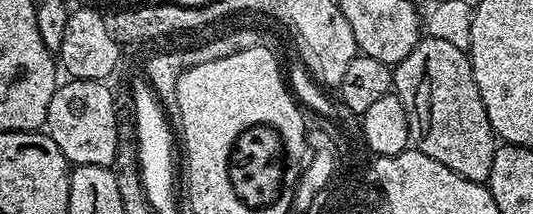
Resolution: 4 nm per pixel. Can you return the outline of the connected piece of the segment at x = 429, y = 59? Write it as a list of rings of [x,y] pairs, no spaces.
[[[426,35],[419,39],[416,48],[408,53],[408,57],[393,68],[393,73],[392,89],[404,105],[413,146],[420,153],[432,157],[432,161],[440,161],[440,165],[452,169],[452,173],[473,183],[485,184],[492,173],[496,136],[491,122],[488,121],[483,98],[480,97],[480,91],[476,86],[469,54],[444,38],[432,38]]]

